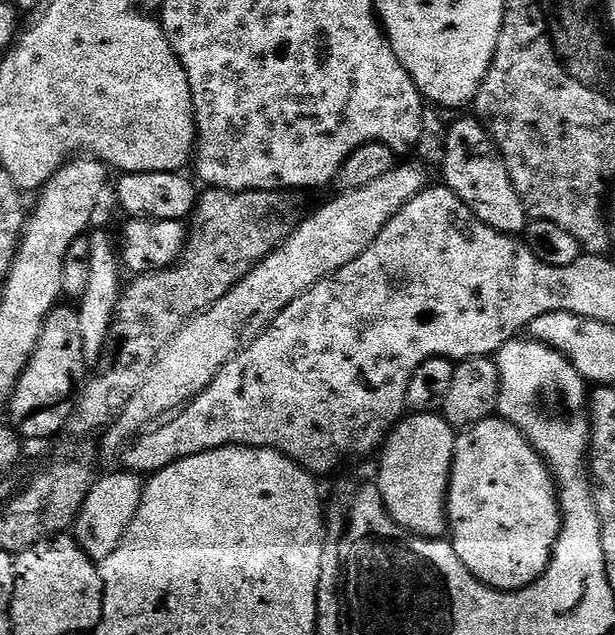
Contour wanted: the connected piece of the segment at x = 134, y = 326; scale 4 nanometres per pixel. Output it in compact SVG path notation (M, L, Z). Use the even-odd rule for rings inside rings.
M207 188L200 193L195 207L193 223L187 236L187 245L181 255L181 261L167 267L166 270L152 270L132 277L131 283L122 287L119 303L115 309L115 319L103 349L103 357L94 367L93 373L83 384L77 395L75 412L71 415L69 430L75 434L91 434L94 430L102 431L111 425L119 414L133 400L134 394L145 385L146 378L157 360L157 352L181 332L183 325L197 317L202 310L207 310L221 296L225 296L245 275L261 260L268 258L280 246L292 230L299 225L301 213L295 207L290 193L278 190L216 190Z

